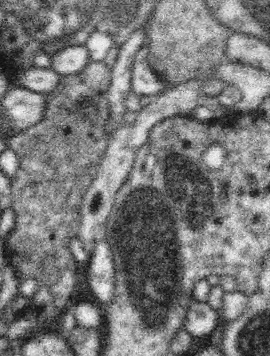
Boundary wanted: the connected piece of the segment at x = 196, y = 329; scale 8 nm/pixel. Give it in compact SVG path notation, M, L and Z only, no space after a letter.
M194 296L186 310L182 325L194 338L209 336L217 328L219 311L213 310L207 302L199 302Z

